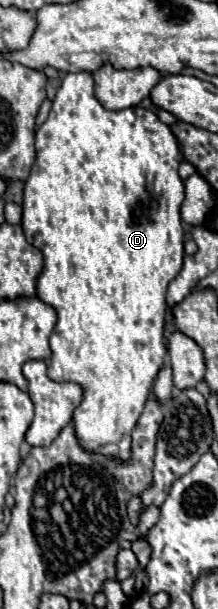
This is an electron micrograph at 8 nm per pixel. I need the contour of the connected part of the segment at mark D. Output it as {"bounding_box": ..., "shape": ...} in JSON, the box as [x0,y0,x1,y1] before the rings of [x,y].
{"bounding_box":[22,73,184,463],"shape":[[[68,73],[62,79],[62,87],[56,93],[54,107],[50,111],[50,117],[36,129],[36,161],[32,165],[30,177],[24,185],[24,203],[22,203],[22,229],[26,235],[26,241],[34,247],[38,247],[44,255],[44,269],[38,277],[38,299],[42,299],[46,305],[54,307],[58,313],[58,321],[54,327],[56,335],[50,335],[50,349],[52,357],[48,363],[48,377],[52,381],[72,381],[78,383],[84,391],[82,403],[76,407],[72,415],[74,435],[86,451],[106,455],[114,461],[126,463],[132,455],[132,439],[130,433],[138,421],[138,417],[144,411],[144,403],[150,397],[152,383],[158,375],[158,371],[164,365],[166,357],[166,339],[164,339],[164,317],[166,317],[166,289],[170,281],[180,273],[182,269],[182,257],[184,257],[184,231],[180,223],[180,205],[184,201],[184,183],[178,177],[178,165],[180,165],[180,149],[176,145],[176,137],[172,137],[172,131],[168,125],[164,125],[158,115],[150,109],[142,107],[130,107],[122,111],[108,111],[100,105],[100,101],[94,97],[94,79],[90,73]]]}

